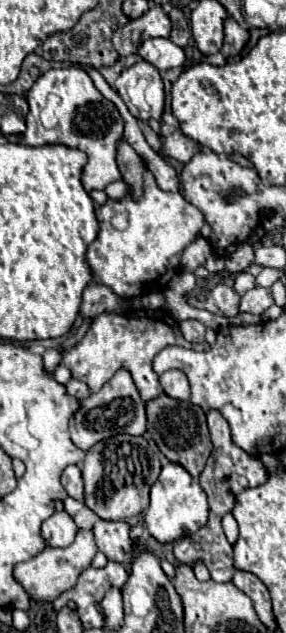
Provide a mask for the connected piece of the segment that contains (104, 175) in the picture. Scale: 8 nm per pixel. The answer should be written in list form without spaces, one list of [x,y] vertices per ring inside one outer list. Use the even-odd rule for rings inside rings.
[[[67,66],[59,70],[47,70],[41,74],[33,88],[27,92],[29,114],[23,142],[27,146],[63,144],[83,150],[89,160],[83,168],[83,188],[105,190],[107,184],[121,178],[117,168],[117,142],[125,136],[125,122],[113,102],[109,102],[93,84],[91,76],[79,66]]]

